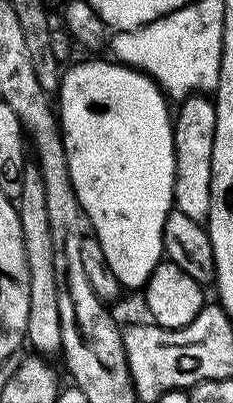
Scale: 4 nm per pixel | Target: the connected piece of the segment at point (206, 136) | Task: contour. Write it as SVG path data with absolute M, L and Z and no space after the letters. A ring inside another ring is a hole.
M194 94L180 101L181 109L176 109L173 125L173 145L175 146L175 186L173 202L176 211L187 214L192 220L208 221L211 210L211 150L215 150L215 110L216 103L208 95Z

